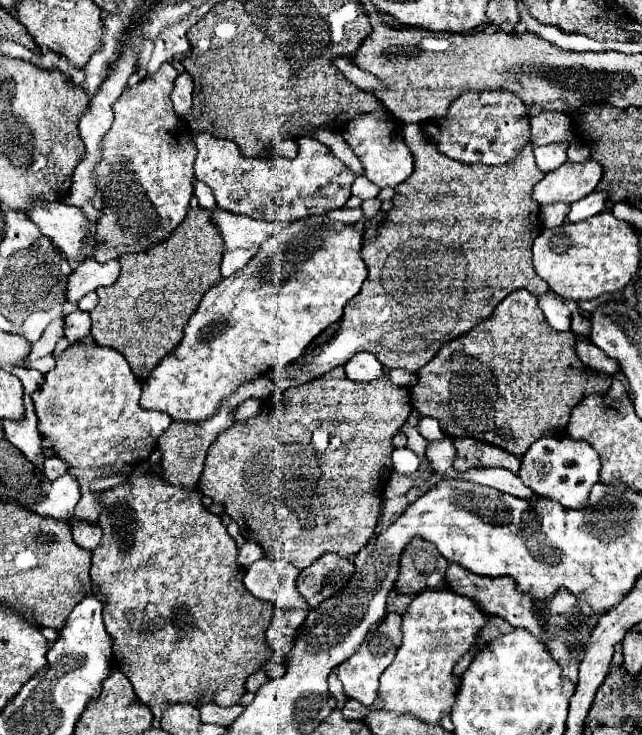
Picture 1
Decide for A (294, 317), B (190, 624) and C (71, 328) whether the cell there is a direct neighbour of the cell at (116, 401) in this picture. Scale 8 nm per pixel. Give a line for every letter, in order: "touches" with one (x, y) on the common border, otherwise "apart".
A: touches (151, 409)
B: touches (101, 509)
C: touches (81, 340)

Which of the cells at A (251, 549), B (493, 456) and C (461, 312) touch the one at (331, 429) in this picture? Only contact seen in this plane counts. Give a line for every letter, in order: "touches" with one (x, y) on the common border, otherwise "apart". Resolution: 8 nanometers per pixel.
A: touches (257, 544)
B: apart
C: touches (207, 453)

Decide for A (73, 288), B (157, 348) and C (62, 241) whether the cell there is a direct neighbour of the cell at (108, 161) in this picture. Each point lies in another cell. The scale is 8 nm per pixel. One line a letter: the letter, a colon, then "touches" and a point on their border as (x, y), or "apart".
A: touches (104, 262)
B: touches (160, 242)
C: touches (96, 246)

